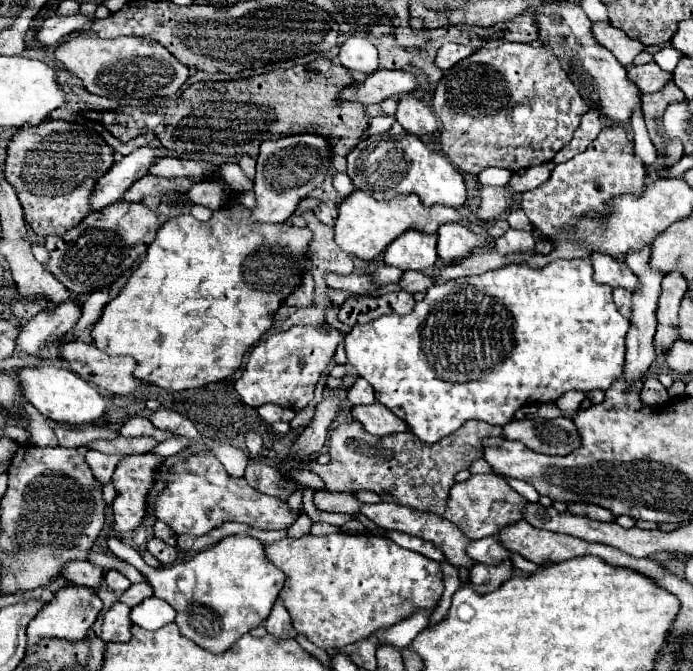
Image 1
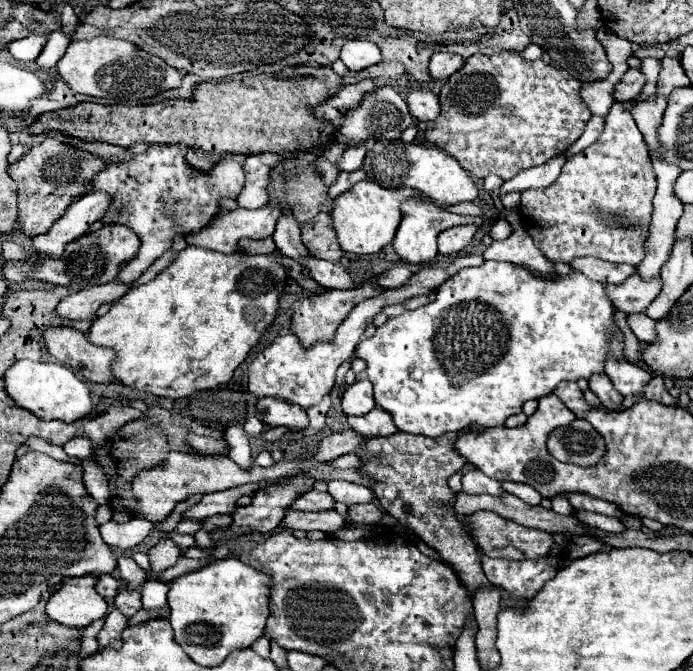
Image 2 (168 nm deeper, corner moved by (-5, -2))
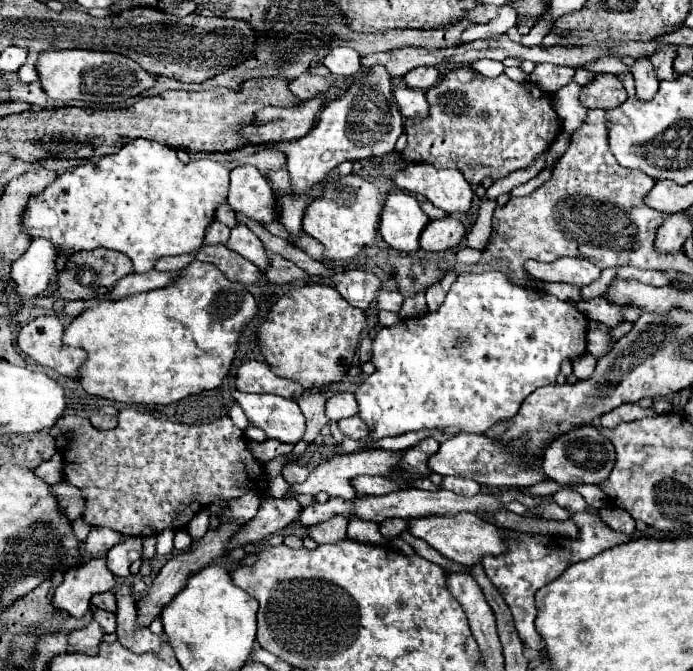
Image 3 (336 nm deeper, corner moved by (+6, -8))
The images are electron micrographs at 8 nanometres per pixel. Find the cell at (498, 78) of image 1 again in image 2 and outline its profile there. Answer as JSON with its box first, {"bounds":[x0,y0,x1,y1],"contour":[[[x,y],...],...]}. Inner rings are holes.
{"bounds":[425,52,591,180],"contour":[[[499,52],[495,56],[475,54],[443,84],[439,92],[441,114],[427,124],[425,140],[457,158],[457,162],[477,178],[497,174],[503,180],[511,180],[521,170],[539,166],[551,160],[551,156],[563,154],[579,140],[591,118],[589,108],[579,96],[579,88],[579,80],[543,60],[525,62],[517,52]]]}

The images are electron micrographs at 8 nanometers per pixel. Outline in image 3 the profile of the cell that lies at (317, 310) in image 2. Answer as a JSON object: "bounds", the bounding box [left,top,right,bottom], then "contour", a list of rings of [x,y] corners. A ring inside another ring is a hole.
{"bounds":[258,284,366,390],"contour":[[[306,284],[286,292],[272,306],[266,322],[258,328],[260,348],[264,360],[276,374],[312,390],[322,384],[344,380],[360,342],[360,330],[366,325],[365,312],[352,308],[334,288]]]}

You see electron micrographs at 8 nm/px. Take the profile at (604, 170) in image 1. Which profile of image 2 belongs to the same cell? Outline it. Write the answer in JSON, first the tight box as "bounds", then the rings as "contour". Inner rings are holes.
{"bounds":[521,102,657,266],"contour":[[[613,102],[603,120],[605,126],[597,142],[571,156],[551,186],[521,194],[523,228],[551,262],[595,256],[637,266],[647,254],[645,242],[657,190],[649,150],[631,116],[629,102]]]}

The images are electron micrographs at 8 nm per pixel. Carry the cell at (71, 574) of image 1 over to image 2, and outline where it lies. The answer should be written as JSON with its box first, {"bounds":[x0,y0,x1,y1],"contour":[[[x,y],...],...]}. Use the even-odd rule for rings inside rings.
{"bounds":[97,574,119,598],"contour":[[[101,574],[101,576],[99,576],[97,592],[99,592],[103,598],[115,598],[117,588],[119,588],[119,582],[117,582],[113,576],[109,576],[109,574]]]}

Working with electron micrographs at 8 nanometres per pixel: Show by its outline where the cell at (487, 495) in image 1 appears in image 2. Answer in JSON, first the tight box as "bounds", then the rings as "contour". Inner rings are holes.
{"bounds":[463,470,503,496],"contour":[[[471,470],[467,474],[463,474],[463,492],[465,494],[491,494],[491,496],[499,496],[499,492],[503,492],[501,482],[485,476],[479,470]]]}

